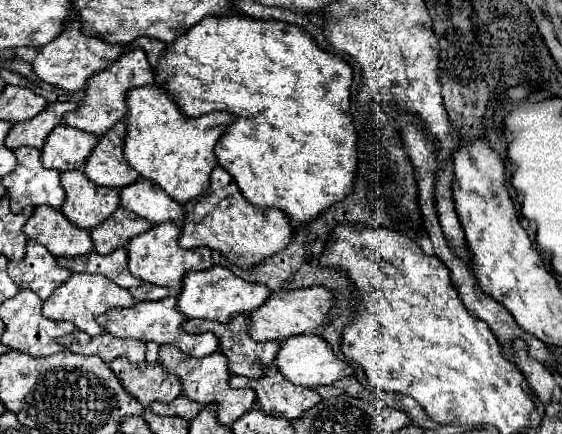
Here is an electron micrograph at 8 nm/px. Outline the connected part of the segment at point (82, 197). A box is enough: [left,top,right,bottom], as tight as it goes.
[60,170,118,228]

